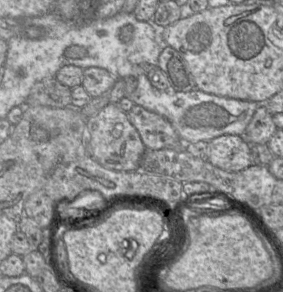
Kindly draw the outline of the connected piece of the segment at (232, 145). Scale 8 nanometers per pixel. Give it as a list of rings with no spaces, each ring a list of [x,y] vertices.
[[[222,135],[208,142],[207,160],[214,166],[237,172],[253,165],[250,145],[238,135]]]

